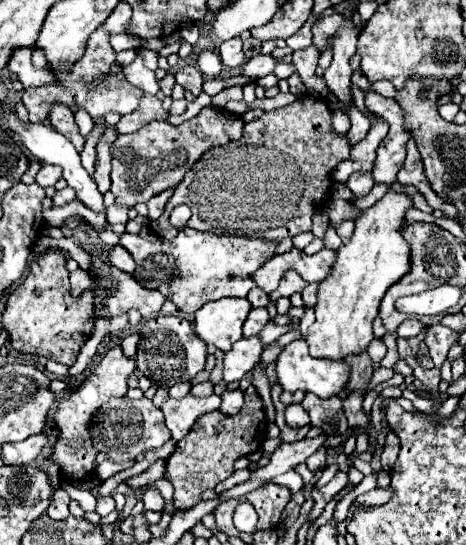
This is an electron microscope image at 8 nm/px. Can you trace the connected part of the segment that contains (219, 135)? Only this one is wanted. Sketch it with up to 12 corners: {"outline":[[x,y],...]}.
{"outline":[[207,106],[179,126],[119,134],[111,192],[131,208],[175,188],[203,152],[239,140]]}

